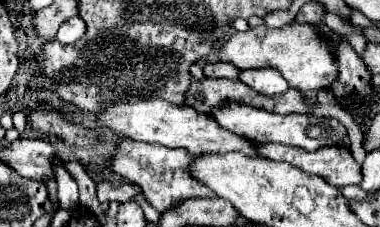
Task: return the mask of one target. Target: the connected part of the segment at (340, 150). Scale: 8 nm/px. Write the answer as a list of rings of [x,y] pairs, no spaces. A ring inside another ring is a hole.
[[[276,143],[258,145],[258,155],[272,161],[286,161],[310,175],[322,177],[334,187],[360,185],[362,171],[348,149],[344,147],[322,147],[318,151],[302,151],[298,147],[286,147]]]

